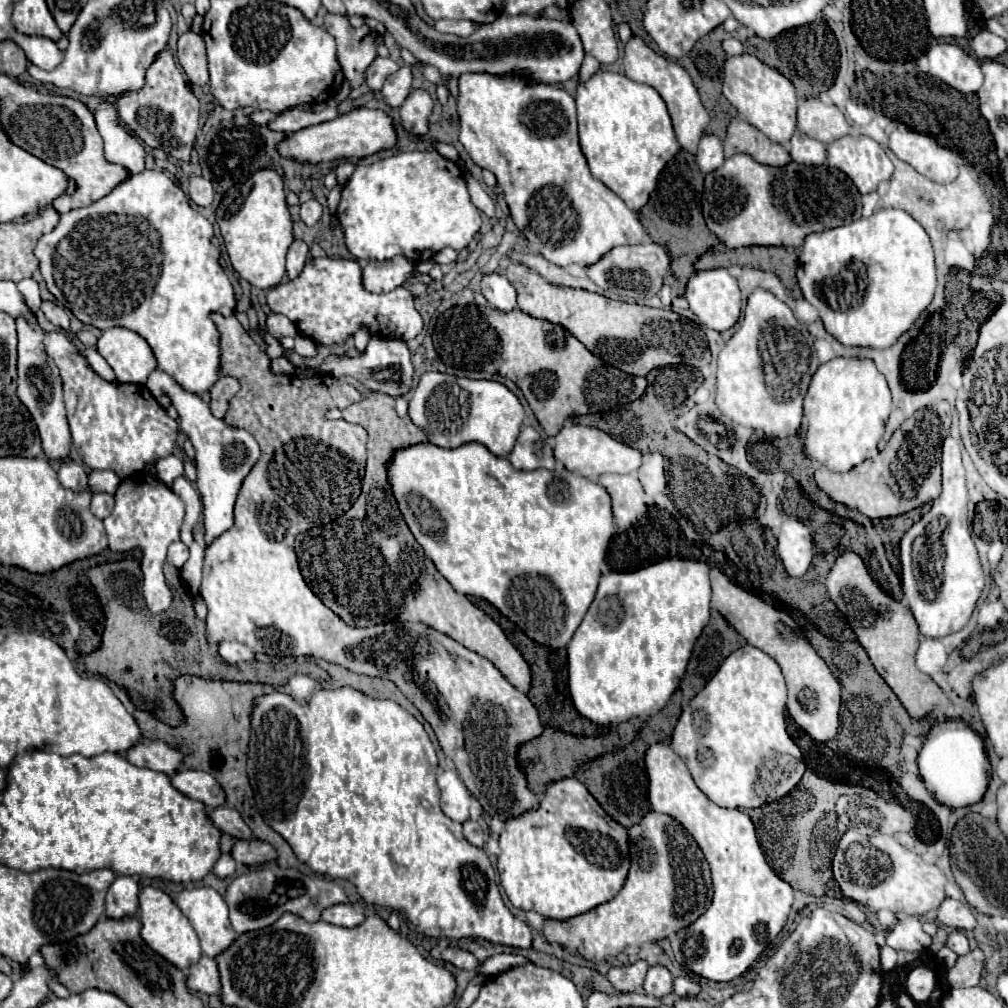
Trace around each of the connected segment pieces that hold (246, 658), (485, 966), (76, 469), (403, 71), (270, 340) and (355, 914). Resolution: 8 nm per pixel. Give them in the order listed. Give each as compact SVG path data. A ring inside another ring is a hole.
M224 641L224 643L220 643L218 653L230 665L254 661L254 651L248 649L246 645L242 645L242 643L236 643L236 641Z
M492 955L492 957L488 957L486 961L482 961L480 963L480 975L498 975L498 973L502 973L502 971L506 971L506 969L510 969L510 967L516 967L516 965L524 965L524 963L528 963L528 959L524 959L522 955Z
M70 459L60 465L58 479L60 479L60 483L62 483L66 489L72 489L72 491L76 491L76 493L90 489L90 487L88 487L88 475L86 475L84 467L72 463Z
M400 67L394 75L390 75L382 87L382 97L388 107L400 107L408 97L412 87L412 71L410 67Z
M264 331L264 341L266 341L266 345L268 345L268 351L266 351L266 353L268 353L272 359L284 355L286 349L284 349L284 347L282 347L282 345L280 345L280 343L278 343L278 341L268 333L268 331Z
M342 903L342 905L332 905L332 907L324 909L322 921L340 925L340 927L356 927L364 921L364 915L358 909L354 909L350 903Z

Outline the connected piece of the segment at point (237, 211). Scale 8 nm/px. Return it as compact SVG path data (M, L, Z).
M256 171L246 183L232 187L216 211L216 223L224 237L230 263L242 279L258 289L270 289L284 281L286 251L294 241L294 233L282 177L276 171Z

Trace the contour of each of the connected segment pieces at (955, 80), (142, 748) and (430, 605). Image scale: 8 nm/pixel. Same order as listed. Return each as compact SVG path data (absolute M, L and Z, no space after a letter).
M936 43L926 53L928 75L950 85L962 95L976 93L982 87L984 75L980 63L964 53L958 45Z
M138 741L124 753L124 757L136 767L154 769L168 777L172 777L182 765L182 753L168 747L164 741Z
M370 393L358 403L336 411L326 411L328 419L342 417L366 429L368 459L362 481L362 495L340 519L300 533L296 537L296 555L306 585L350 627L372 627L378 623L426 623L428 627L452 637L466 649L486 657L518 691L530 689L530 667L518 649L506 639L504 631L484 611L456 593L440 577L434 563L424 557L422 547L410 533L392 487L388 483L388 463L394 451L428 443L426 433L408 417L400 419L394 411L394 399L382 393Z

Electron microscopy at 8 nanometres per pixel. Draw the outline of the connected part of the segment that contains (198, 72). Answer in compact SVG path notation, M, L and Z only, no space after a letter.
M186 31L178 37L178 61L194 85L206 85L208 83L208 67L206 67L206 49L200 33Z

